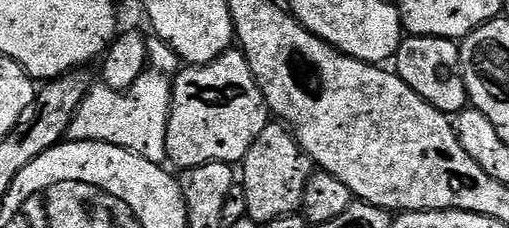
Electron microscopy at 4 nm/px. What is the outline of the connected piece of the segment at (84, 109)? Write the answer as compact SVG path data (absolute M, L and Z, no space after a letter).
M146 71L139 79L135 79L130 89L124 91L112 89L104 83L90 84L89 93L83 99L83 103L79 103L69 124L68 140L111 143L151 163L165 165L167 123L172 98L173 86L170 78L153 71Z

